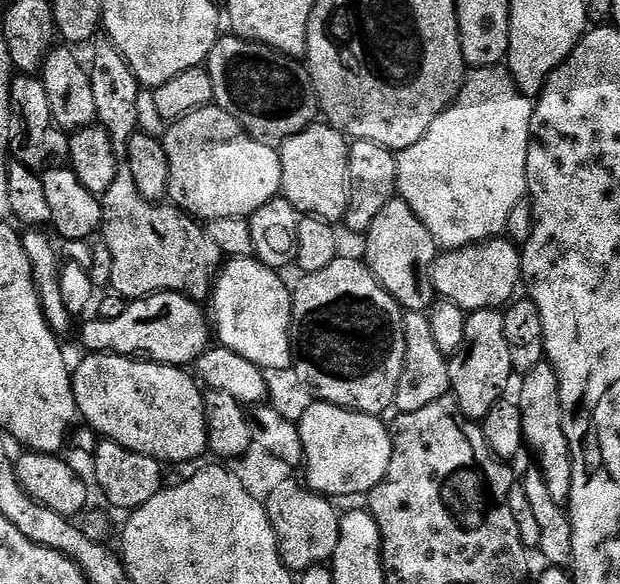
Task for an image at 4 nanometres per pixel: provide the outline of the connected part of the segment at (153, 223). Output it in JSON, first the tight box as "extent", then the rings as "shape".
{"extent":[102,163,222,299],"shape":[[[121,163],[114,183],[102,195],[102,234],[114,259],[111,288],[127,299],[149,293],[185,293],[193,299],[207,298],[222,265],[220,245],[210,243],[204,225],[172,203],[147,201],[134,187],[130,167]]]}

